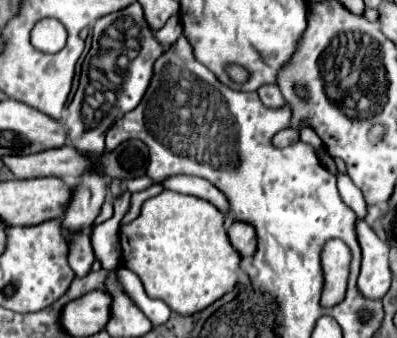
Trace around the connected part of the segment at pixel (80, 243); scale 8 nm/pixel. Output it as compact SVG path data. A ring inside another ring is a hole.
M67 230L67 244L69 244L69 266L75 270L79 278L89 274L89 268L93 264L93 250L91 240L87 232L75 232Z

